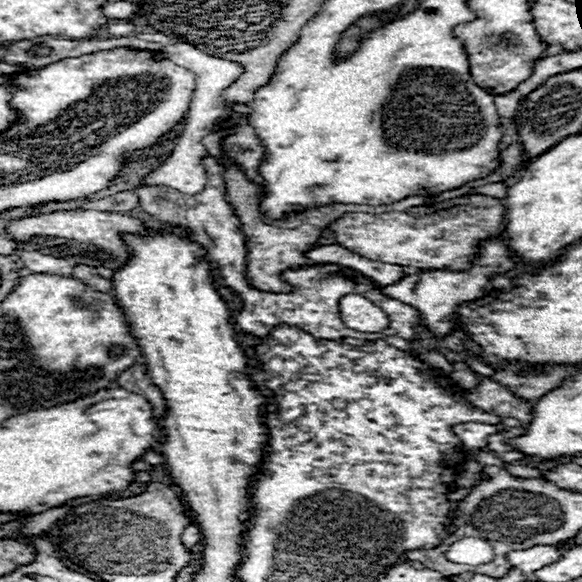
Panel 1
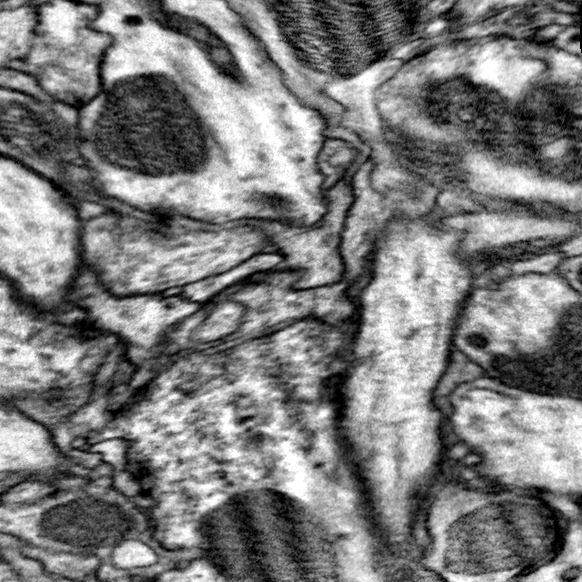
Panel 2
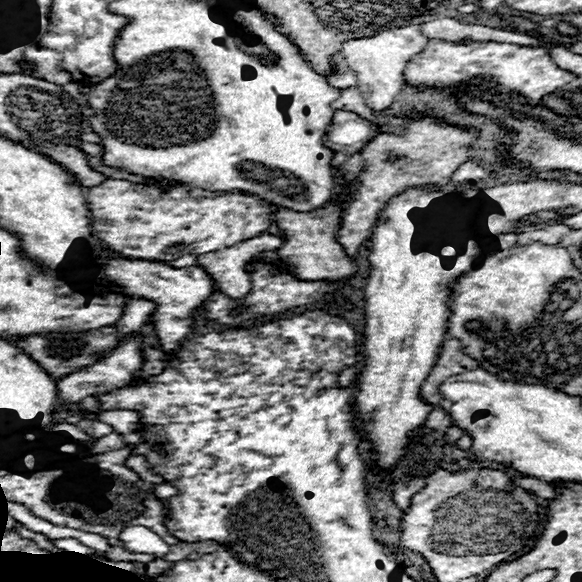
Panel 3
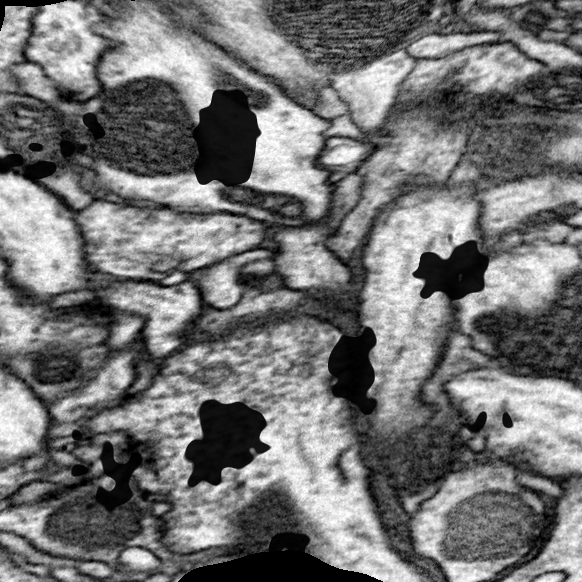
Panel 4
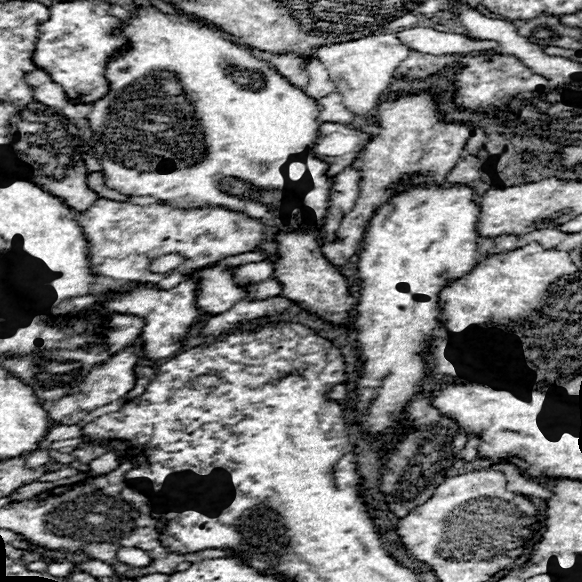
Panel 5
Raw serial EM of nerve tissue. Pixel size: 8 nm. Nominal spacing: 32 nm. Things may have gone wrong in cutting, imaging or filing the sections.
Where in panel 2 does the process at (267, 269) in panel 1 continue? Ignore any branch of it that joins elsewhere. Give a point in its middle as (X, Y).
(314, 248)

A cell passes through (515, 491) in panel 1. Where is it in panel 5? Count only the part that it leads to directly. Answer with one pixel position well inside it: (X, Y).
(96, 518)

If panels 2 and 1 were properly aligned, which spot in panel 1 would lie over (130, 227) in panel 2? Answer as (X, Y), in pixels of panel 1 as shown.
(458, 205)

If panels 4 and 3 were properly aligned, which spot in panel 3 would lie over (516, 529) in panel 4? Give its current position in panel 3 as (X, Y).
(508, 525)

